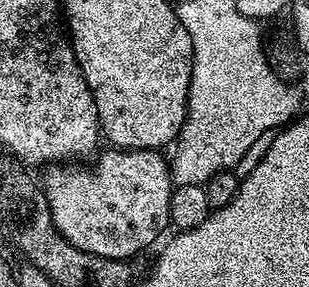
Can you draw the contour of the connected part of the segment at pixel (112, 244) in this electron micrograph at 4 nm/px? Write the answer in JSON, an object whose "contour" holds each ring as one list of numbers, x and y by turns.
{"contour":[[111,147,94,164,94,172,89,172,78,162,66,162,61,166,45,169,46,184,44,191,50,207,50,221,56,230,76,250,84,250,100,258,129,261,130,256,145,250,149,244,158,240,158,235,165,228,171,227,170,199,175,190,175,183,170,178,170,165,167,157,158,150,127,150]]}

